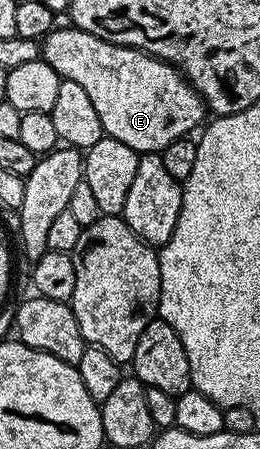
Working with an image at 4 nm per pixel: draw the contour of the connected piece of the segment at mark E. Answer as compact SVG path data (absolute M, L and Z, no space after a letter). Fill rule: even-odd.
M73 26L65 27L55 27L54 31L49 32L41 41L41 59L46 60L48 66L52 66L52 70L56 70L56 74L63 80L76 82L76 86L81 86L87 92L88 99L96 109L96 115L100 117L100 126L105 135L116 138L116 142L124 142L124 146L132 146L132 150L139 154L160 154L170 143L182 137L189 137L193 128L197 129L207 119L208 109L201 96L177 68L148 55L147 52L113 44L96 34L88 34Z

